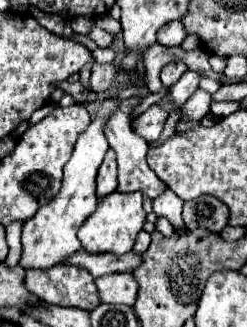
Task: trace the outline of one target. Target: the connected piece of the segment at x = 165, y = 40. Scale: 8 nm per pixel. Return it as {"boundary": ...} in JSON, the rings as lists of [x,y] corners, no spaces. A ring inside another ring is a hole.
{"boundary":[[[169,22],[165,26],[161,26],[161,30],[157,32],[157,42],[161,46],[179,46],[183,42],[183,38],[187,36],[183,24],[177,22]]]}

